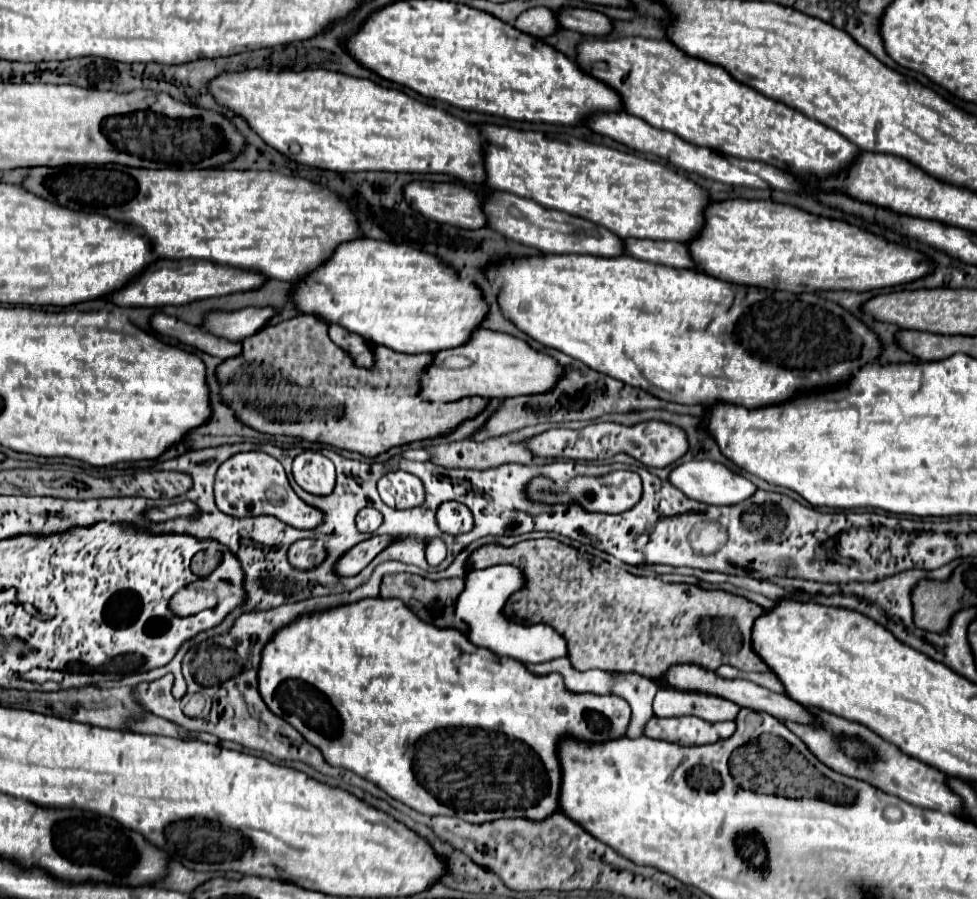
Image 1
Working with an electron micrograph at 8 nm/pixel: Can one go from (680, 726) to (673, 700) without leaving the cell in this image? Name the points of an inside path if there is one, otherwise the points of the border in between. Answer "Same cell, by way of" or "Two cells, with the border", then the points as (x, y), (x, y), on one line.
Two cells, with the border (654, 716), (662, 718), (674, 716), (697, 716), (701, 719), (704, 719), (705, 721), (709, 721), (709, 723), (718, 723), (721, 721), (735, 720)

